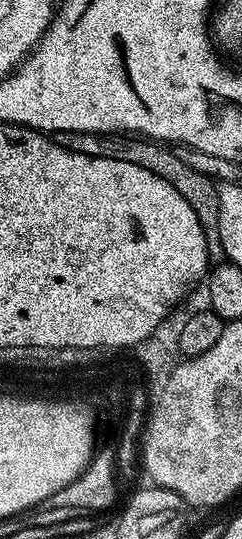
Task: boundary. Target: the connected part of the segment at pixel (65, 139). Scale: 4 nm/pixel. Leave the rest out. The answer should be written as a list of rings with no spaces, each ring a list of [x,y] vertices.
[[[56,131],[52,138],[64,149],[84,153],[88,157],[108,157],[108,161],[129,161],[131,165],[140,165],[140,169],[148,169],[148,173],[156,173],[163,181],[168,181],[188,205],[196,213],[200,225],[204,229],[206,248],[211,264],[217,265],[226,259],[224,245],[220,245],[220,201],[218,200],[218,183],[213,178],[196,173],[189,165],[184,165],[171,148],[145,137],[131,137],[125,133],[121,135],[97,135],[96,133],[80,133],[79,131]]]

